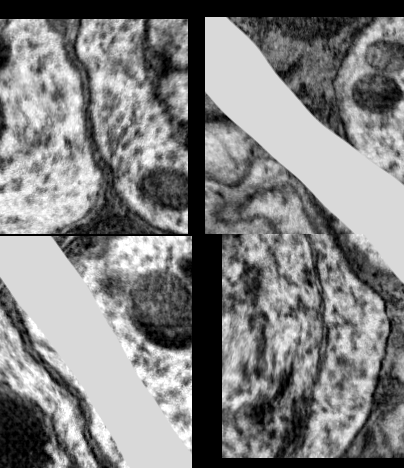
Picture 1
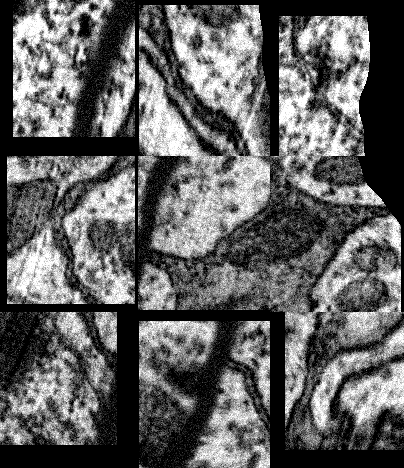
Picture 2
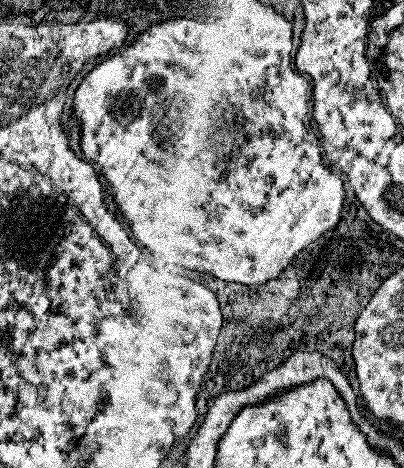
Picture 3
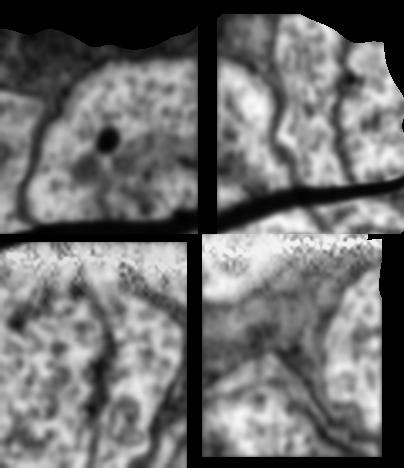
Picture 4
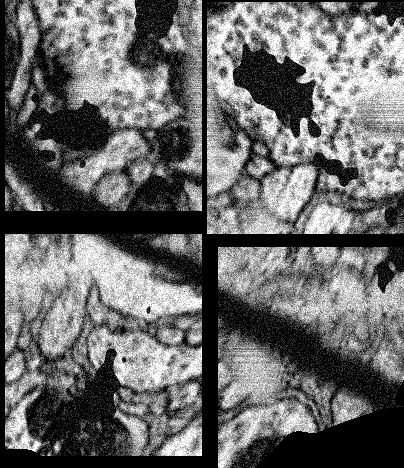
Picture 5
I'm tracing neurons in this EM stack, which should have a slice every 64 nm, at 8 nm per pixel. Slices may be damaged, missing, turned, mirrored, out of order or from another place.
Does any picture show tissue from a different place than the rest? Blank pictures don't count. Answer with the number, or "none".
5

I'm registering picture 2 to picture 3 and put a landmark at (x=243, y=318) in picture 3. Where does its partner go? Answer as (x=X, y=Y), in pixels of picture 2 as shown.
(x=195, y=292)

